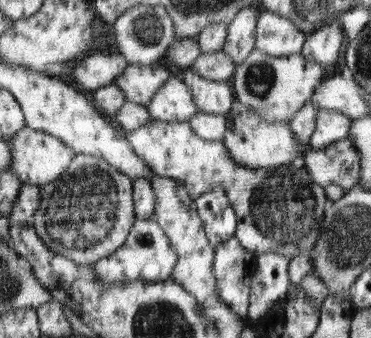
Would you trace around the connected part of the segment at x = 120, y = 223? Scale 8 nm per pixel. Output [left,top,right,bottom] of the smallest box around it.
[33,153,135,265]

